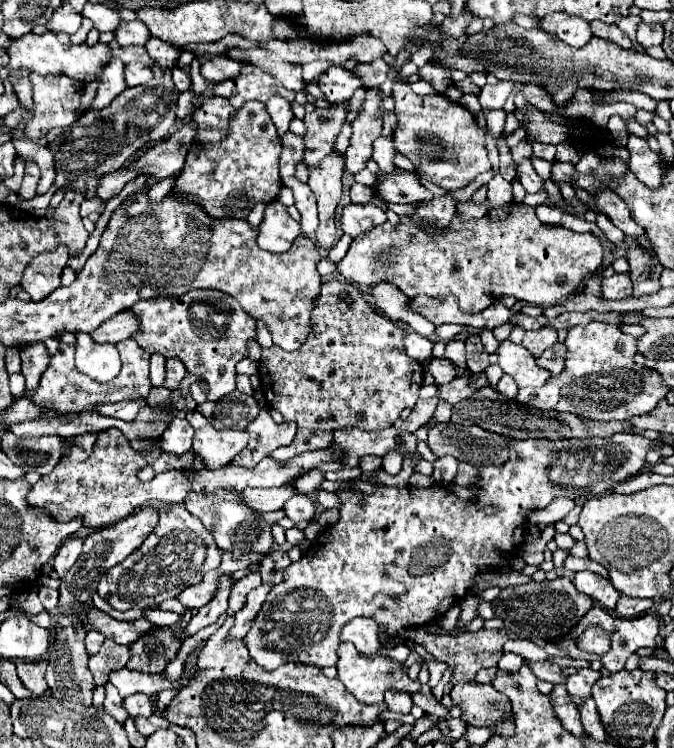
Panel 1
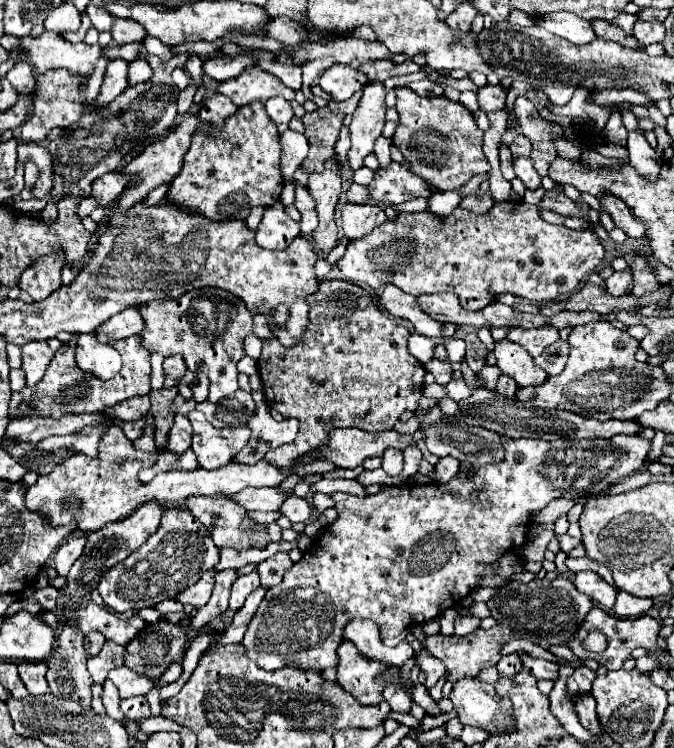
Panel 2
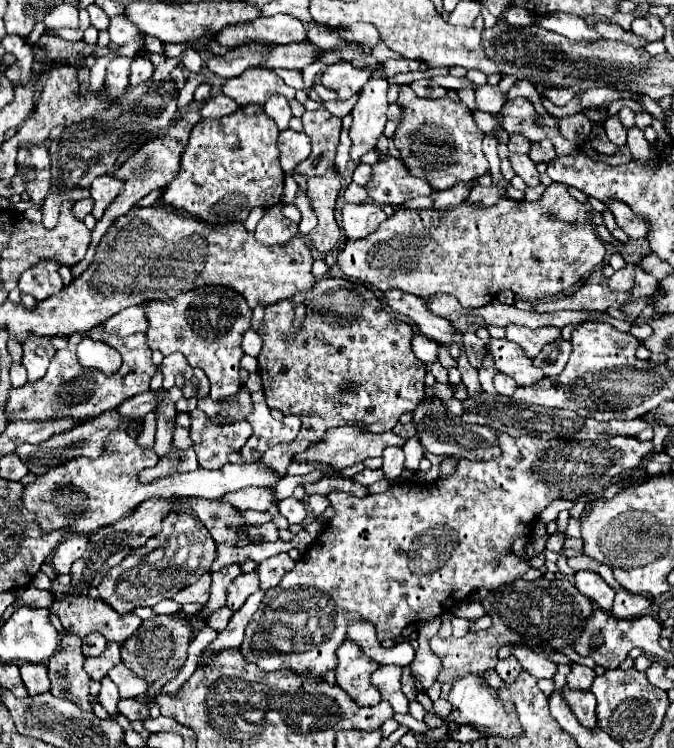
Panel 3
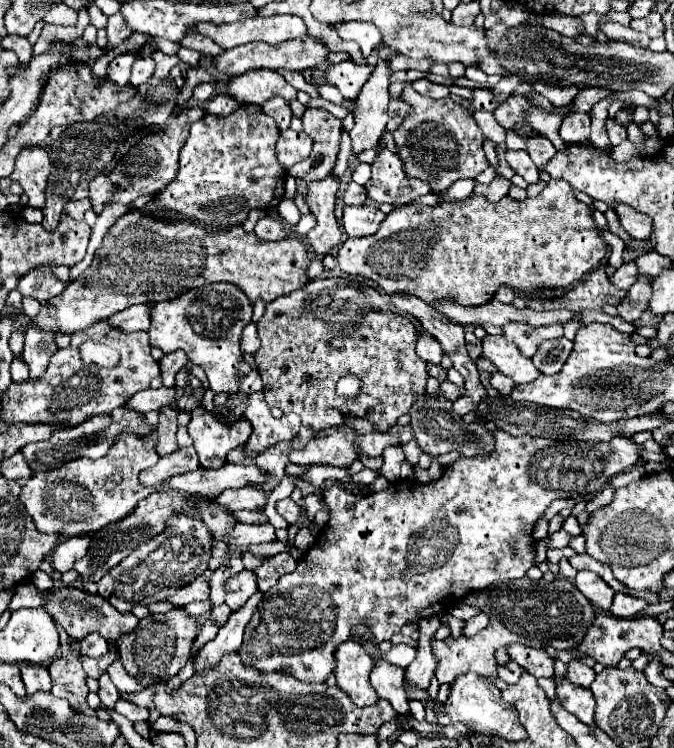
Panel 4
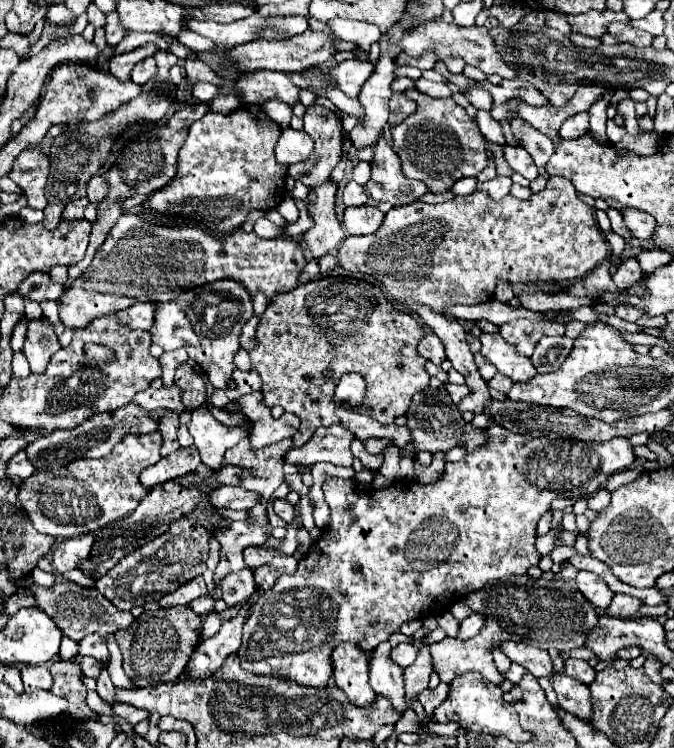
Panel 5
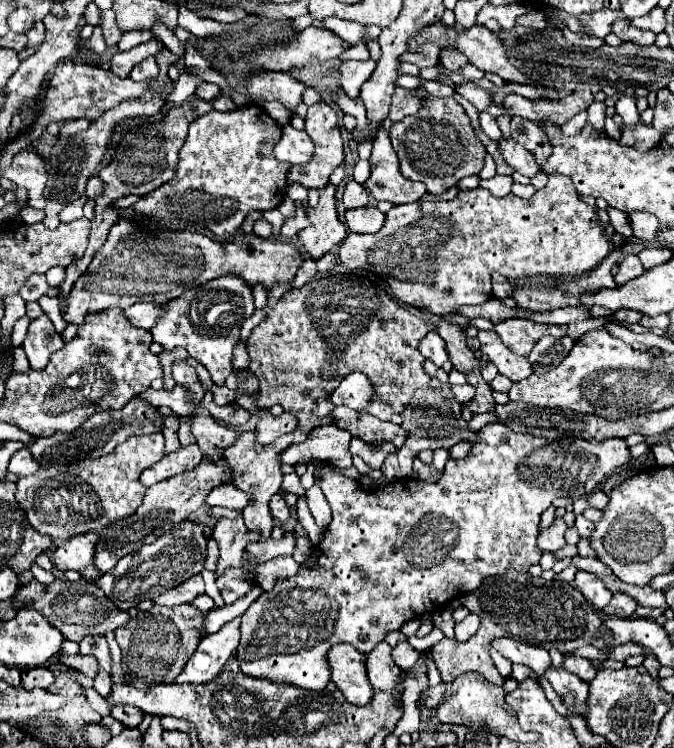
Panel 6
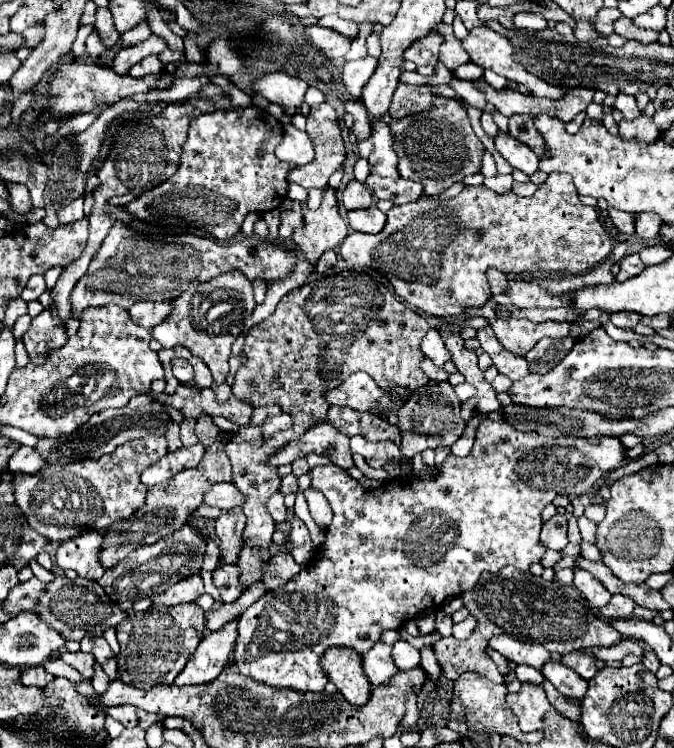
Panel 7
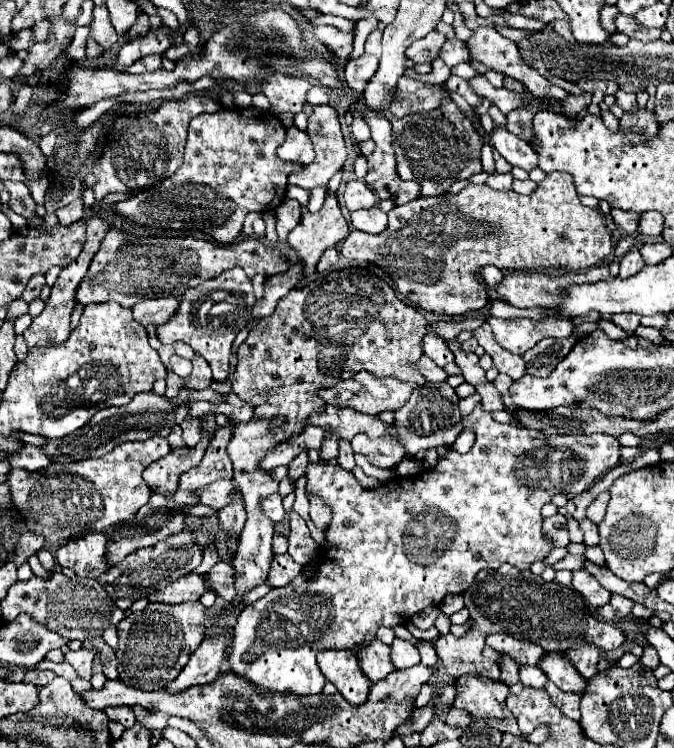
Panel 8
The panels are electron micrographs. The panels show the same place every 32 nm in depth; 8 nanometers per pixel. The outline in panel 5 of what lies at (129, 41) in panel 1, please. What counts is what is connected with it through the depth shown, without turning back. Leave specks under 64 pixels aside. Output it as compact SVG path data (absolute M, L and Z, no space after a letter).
M112 12L112 14L106 16L106 26L104 26L104 30L106 30L106 40L108 40L110 46L120 44L122 38L128 34L128 30L120 24L120 16L116 16L116 12Z

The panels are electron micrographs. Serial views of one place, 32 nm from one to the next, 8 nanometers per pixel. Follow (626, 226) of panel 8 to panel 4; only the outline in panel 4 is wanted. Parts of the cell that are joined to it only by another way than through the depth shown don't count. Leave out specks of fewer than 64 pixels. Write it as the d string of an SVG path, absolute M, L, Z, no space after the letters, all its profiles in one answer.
M606 210L606 212L604 212L604 216L606 216L606 220L608 220L608 230L610 230L612 234L616 234L618 238L622 238L624 242L628 242L628 240L630 240L630 236L628 236L628 234L622 230L622 226L620 226L620 222L618 222L616 212Z

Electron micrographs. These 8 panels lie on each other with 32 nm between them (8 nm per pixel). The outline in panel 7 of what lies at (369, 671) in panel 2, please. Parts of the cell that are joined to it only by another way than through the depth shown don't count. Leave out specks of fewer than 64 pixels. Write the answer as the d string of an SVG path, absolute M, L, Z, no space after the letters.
M328 648L322 656L322 666L350 704L364 706L368 702L372 684L364 674L362 656L354 648Z

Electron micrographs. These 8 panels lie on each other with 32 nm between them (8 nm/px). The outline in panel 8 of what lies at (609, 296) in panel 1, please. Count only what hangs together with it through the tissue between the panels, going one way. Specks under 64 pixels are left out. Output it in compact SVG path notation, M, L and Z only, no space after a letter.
M638 250L628 252L622 260L620 260L620 274L618 278L630 278L632 274L638 274L644 268L644 260L640 256Z

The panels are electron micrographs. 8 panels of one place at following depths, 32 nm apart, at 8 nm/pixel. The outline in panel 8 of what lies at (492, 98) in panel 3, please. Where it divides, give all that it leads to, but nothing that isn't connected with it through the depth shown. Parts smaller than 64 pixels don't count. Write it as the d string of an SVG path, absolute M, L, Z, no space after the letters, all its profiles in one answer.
M450 76L450 80L448 80L444 86L448 86L448 88L454 90L454 92L458 92L472 108L480 106L480 102L482 102L480 94L476 94L476 92L470 88L468 80L462 80L462 78L458 78L458 76Z

